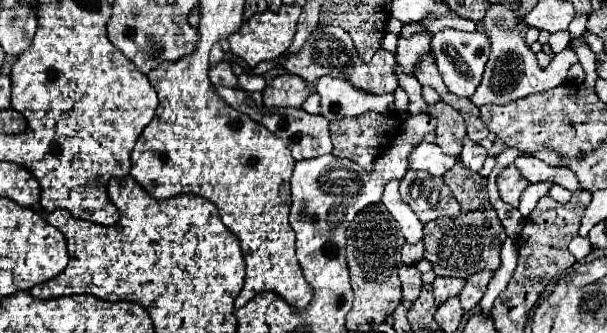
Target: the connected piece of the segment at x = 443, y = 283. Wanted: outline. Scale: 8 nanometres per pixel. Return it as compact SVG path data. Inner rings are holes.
M435 277L433 281L433 295L437 305L441 305L443 301L447 301L453 295L459 295L459 291L463 289L465 281L463 279L455 279L455 277Z

